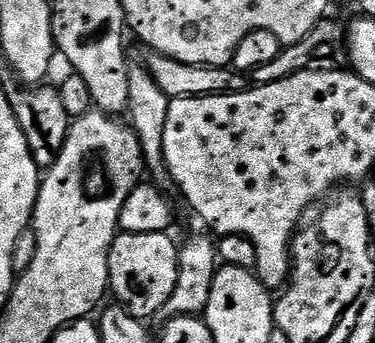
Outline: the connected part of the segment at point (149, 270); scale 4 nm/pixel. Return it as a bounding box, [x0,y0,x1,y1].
[108,232,180,319]

